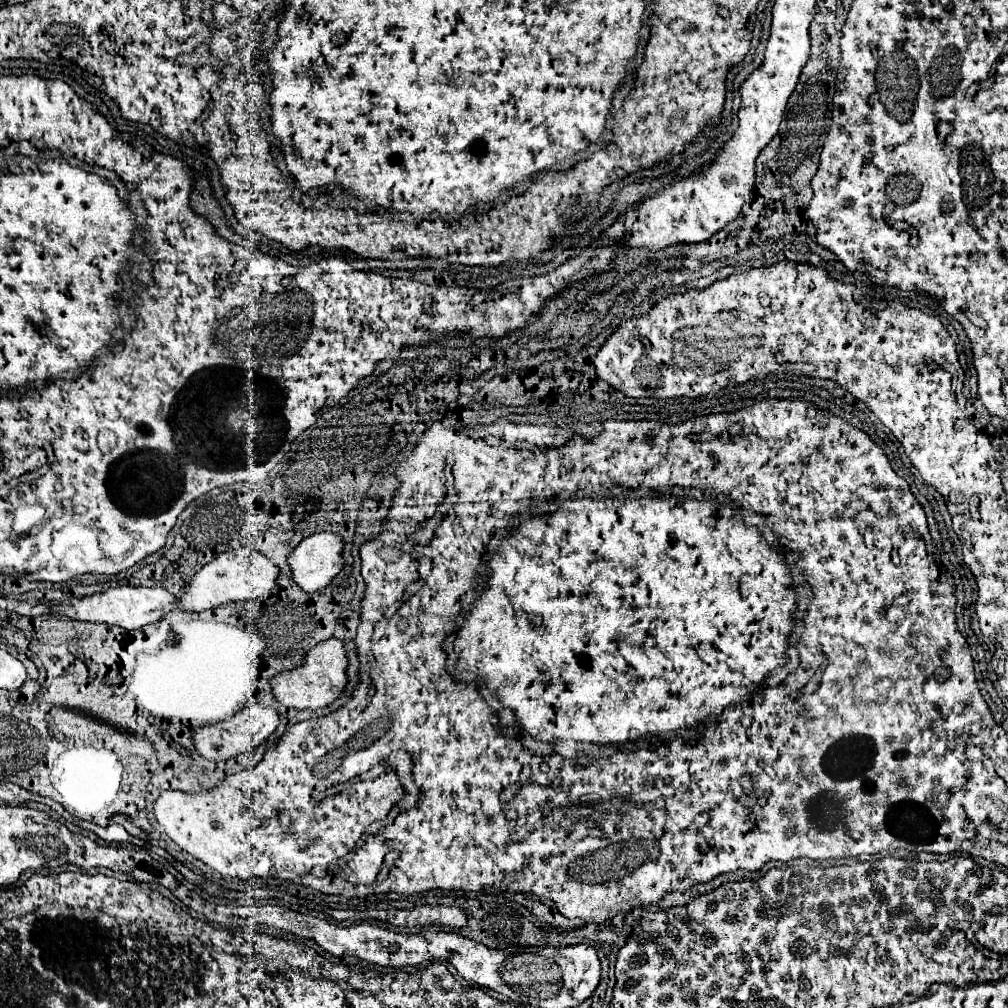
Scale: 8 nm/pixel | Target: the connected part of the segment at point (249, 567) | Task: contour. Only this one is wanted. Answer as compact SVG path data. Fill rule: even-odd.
M242 547L236 551L226 551L216 555L210 563L206 563L182 589L182 593L176 599L176 609L180 611L204 611L218 607L228 601L244 601L244 599L258 599L266 595L274 585L278 577L278 567L268 561L262 553L258 553L252 547Z

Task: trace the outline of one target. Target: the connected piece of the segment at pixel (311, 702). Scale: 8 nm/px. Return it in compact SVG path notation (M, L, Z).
M330 637L330 641L318 643L306 655L302 667L296 667L292 671L284 671L272 677L272 695L284 707L294 707L294 709L326 707L344 691L344 685L348 681L346 667L348 667L348 659L346 659L342 641L338 637Z

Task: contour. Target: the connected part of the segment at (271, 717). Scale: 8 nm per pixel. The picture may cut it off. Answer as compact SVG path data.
M246 705L240 713L236 713L234 717L230 717L226 721L192 729L192 741L194 741L196 751L204 759L220 761L220 759L230 759L230 757L236 757L238 753L256 749L262 741L266 741L274 733L276 727L278 727L278 711L274 707Z

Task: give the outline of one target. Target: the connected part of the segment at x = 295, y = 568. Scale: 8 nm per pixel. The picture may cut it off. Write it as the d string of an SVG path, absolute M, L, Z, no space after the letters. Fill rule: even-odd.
M316 533L300 541L288 555L294 583L304 593L326 587L344 567L342 537L334 533Z

